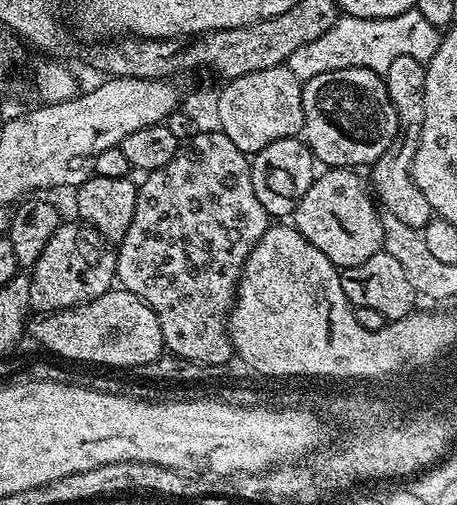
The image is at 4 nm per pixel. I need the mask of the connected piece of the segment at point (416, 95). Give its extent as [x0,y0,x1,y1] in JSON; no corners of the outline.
[370,56,434,231]

